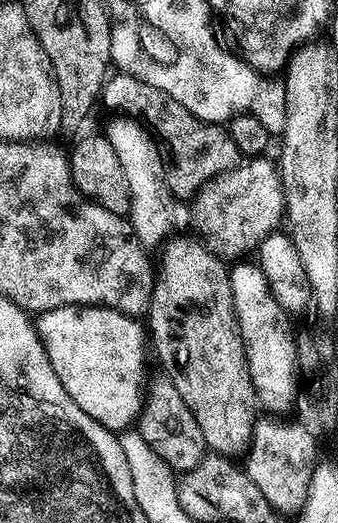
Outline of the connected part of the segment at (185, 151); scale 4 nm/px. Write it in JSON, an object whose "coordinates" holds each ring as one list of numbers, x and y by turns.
{"coordinates":[[122,72,114,73,104,83,101,95,103,104,119,108,120,113,144,122,152,135,160,142,166,168,166,184,175,198,192,199,200,187,223,171,235,170,243,155,233,143,226,127,218,123,201,121,183,105,166,98,159,88,137,80]]}

